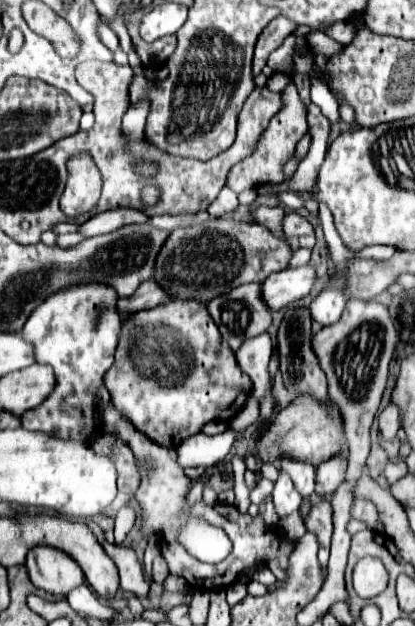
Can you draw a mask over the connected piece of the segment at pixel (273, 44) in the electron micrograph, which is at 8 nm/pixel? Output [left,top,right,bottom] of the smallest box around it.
[252,17,298,75]

